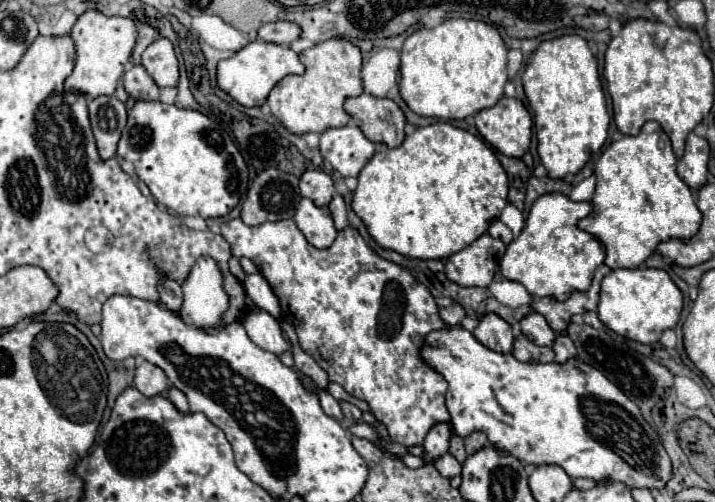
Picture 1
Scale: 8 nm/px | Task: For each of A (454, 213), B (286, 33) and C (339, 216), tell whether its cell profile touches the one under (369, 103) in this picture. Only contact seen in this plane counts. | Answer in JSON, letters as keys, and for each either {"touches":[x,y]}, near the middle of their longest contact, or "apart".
{"A":{"touches":[390,146]},"B":"apart","C":"apart"}

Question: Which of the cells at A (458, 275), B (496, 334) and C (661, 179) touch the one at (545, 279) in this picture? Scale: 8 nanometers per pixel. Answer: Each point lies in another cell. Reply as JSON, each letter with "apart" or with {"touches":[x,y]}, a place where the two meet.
{"A":{"touches":[500,260]},"B":"apart","C":{"touches":[591,234]}}

